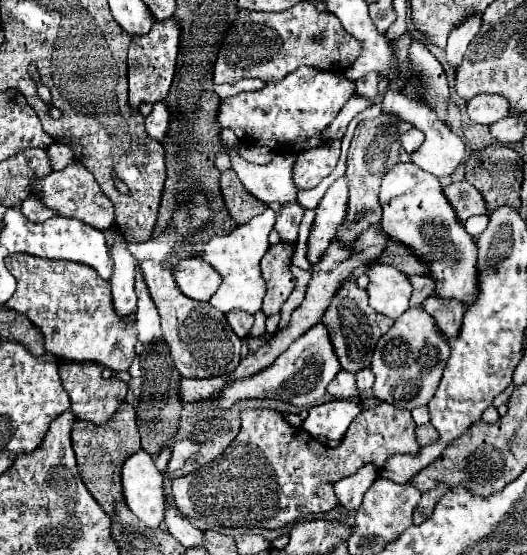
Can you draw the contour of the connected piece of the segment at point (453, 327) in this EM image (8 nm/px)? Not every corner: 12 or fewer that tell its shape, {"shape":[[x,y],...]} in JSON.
{"shape":[[456,299],[424,301],[424,311],[436,327],[458,337],[464,305]]}

